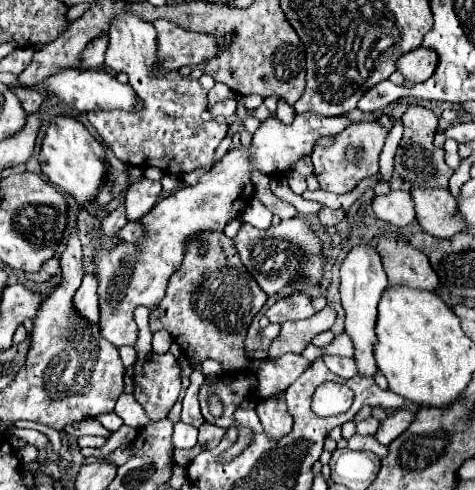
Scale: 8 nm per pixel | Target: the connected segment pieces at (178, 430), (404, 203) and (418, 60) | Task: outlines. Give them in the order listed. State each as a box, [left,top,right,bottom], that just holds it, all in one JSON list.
[[172,421,198,449],[372,191,416,227],[396,47,438,83]]

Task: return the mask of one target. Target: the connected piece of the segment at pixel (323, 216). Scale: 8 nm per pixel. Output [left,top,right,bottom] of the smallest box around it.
[318,207,344,225]

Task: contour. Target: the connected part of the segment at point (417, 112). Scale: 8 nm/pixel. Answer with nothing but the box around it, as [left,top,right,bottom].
[394,105,454,189]

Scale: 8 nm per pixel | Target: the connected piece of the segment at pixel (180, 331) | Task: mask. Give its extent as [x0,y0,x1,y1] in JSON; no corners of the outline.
[150,233,266,373]

